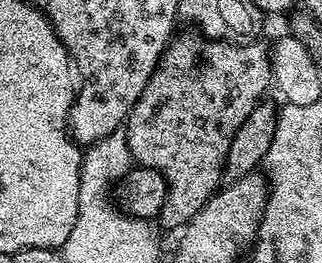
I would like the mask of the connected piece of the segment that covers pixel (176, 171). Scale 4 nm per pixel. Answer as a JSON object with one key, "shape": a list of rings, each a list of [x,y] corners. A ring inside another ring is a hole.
{"shape":[[[193,31],[170,38],[168,47],[158,59],[152,77],[129,111],[123,127],[132,162],[158,171],[169,187],[159,214],[160,221],[178,228],[188,224],[203,209],[203,205],[207,205],[211,196],[217,194],[223,183],[227,153],[239,125],[243,125],[251,109],[266,98],[265,90],[270,89],[274,82],[270,52],[266,45],[249,43],[253,41],[230,41],[225,37],[206,37]]]}

